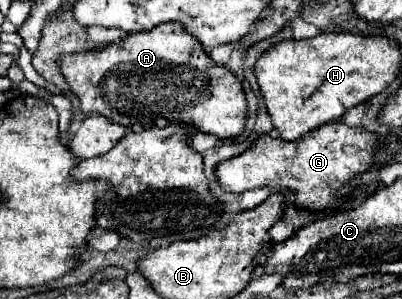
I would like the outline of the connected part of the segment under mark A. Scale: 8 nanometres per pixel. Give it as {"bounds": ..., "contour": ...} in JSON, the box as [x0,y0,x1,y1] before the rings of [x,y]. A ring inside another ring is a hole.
{"bounds":[59,23,247,139],"contour":[[[163,23],[159,27],[153,27],[151,31],[131,33],[121,41],[101,45],[99,49],[61,55],[59,71],[65,77],[69,91],[81,101],[79,109],[87,117],[99,113],[109,121],[125,127],[135,123],[149,127],[161,117],[163,121],[183,123],[187,127],[193,127],[195,131],[211,133],[219,139],[239,135],[245,125],[247,107],[239,81],[231,71],[215,65],[205,55],[205,49],[199,47],[199,41],[193,39],[179,23]]]}

